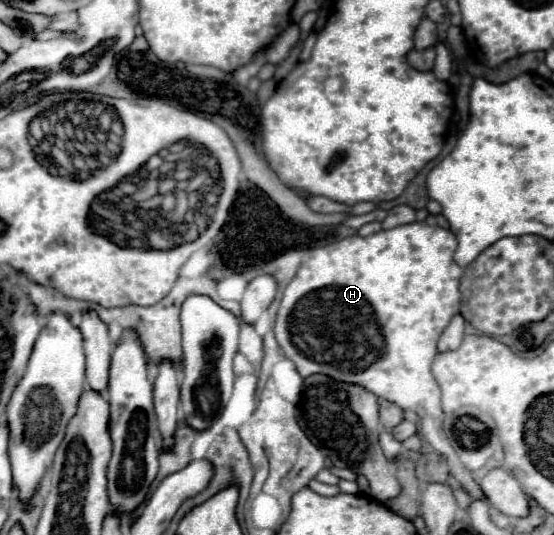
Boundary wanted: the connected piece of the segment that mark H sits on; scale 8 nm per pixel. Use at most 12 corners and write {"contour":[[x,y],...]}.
{"contour":[[451,231],[309,247],[277,343],[301,377],[415,411],[449,461]]}

